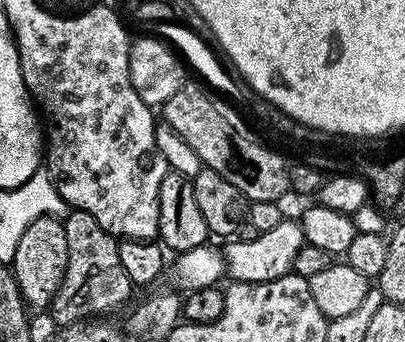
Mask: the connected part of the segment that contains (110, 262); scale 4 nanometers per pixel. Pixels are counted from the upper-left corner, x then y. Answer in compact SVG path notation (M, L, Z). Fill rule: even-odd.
M70 211L64 217L67 230L67 270L63 282L53 296L51 313L57 326L80 324L90 318L100 317L100 312L109 312L117 308L132 292L135 285L127 278L123 262L119 262L119 240L112 236L91 214Z

